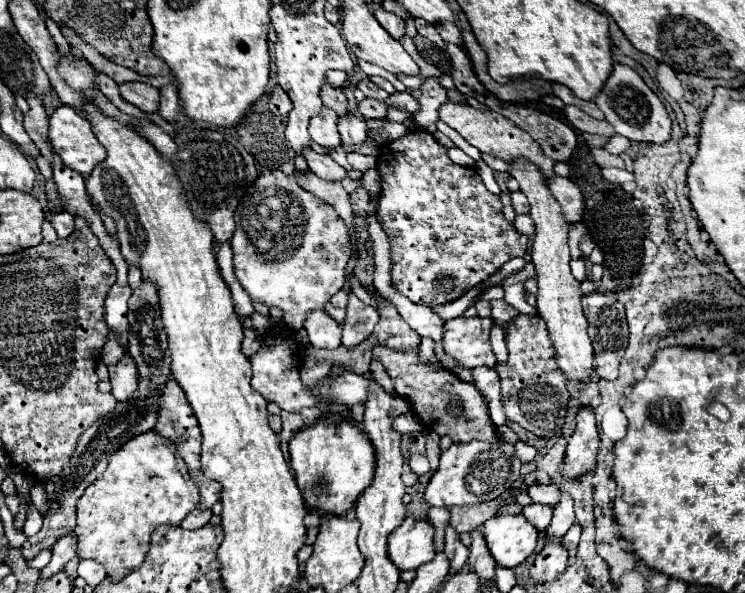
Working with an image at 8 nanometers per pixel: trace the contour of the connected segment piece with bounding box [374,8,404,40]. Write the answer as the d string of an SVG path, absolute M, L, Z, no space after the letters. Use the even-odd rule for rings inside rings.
M378 8L378 10L374 12L374 18L380 22L380 26L382 26L382 28L392 36L392 38L400 40L400 38L404 36L404 20L398 18L396 14Z

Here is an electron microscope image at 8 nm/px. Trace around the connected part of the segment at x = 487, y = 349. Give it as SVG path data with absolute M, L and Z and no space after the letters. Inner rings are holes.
M452 318L444 324L442 348L456 364L472 370L478 366L494 368L496 356L490 344L492 318Z

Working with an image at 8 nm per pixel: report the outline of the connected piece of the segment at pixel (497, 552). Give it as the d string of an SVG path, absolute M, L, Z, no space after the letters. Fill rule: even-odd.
M494 516L482 524L488 550L498 566L514 568L524 562L536 548L538 530L518 516Z

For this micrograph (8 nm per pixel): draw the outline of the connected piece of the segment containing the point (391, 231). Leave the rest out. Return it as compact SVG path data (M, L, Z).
M408 130L402 138L386 144L380 148L378 154L378 172L382 178L382 190L380 190L380 204L378 204L378 220L384 228L384 232L390 238L390 246L392 246L392 282L396 284L396 288L410 298L414 304L424 304L424 306L434 306L434 304L444 304L444 302L452 302L460 296L464 296L470 288L478 286L480 282L484 282L492 272L496 272L504 262L508 262L514 256L524 256L526 254L526 246L528 246L528 238L522 236L520 232L516 232L516 228L512 224L508 224L504 220L502 214L502 202L498 196L490 194L480 178L480 174L476 172L476 168L468 168L468 166L460 166L454 164L448 154L446 148L426 130Z

